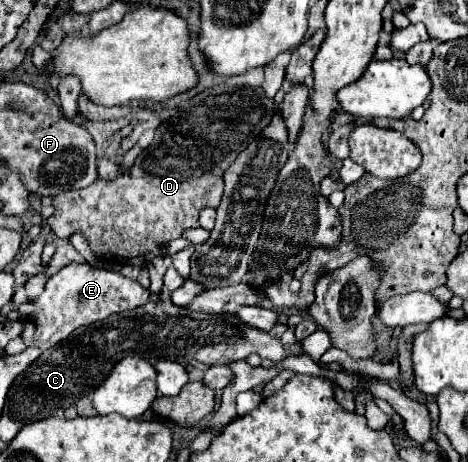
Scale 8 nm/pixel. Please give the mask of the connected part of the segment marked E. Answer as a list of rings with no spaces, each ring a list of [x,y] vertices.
[[[72,263],[62,267],[56,275],[52,275],[46,281],[44,293],[30,303],[32,305],[30,313],[28,313],[28,303],[18,307],[22,315],[20,321],[24,325],[22,337],[26,345],[48,349],[58,341],[62,341],[64,337],[68,337],[78,327],[90,325],[94,321],[102,321],[112,313],[122,313],[122,311],[142,307],[148,301],[150,301],[150,291],[144,289],[138,281],[108,269],[92,267],[88,263],[78,263],[78,265]]]

